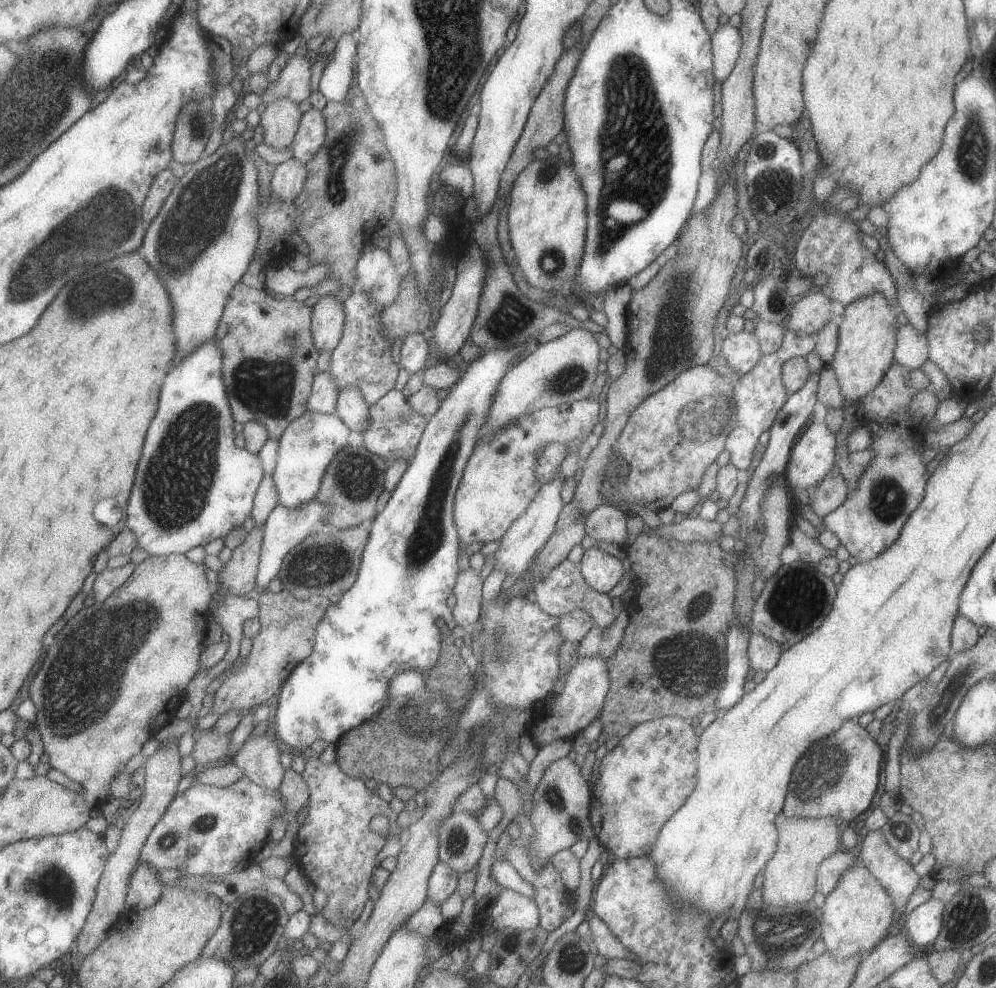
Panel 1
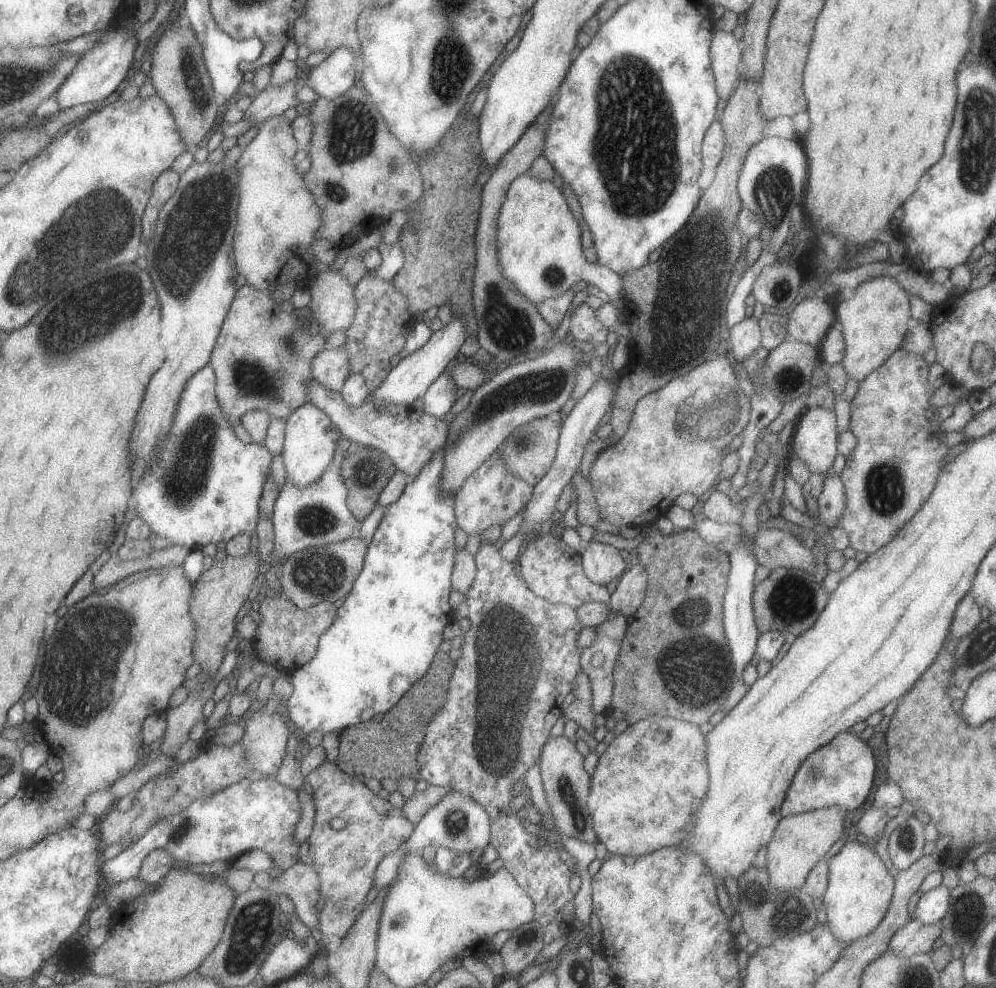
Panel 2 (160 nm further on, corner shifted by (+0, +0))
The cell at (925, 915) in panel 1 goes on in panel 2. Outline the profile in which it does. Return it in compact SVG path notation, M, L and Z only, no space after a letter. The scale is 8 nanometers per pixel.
M941 884L922 893L912 918L921 920L923 923L935 923L942 920L950 904L951 891Z

